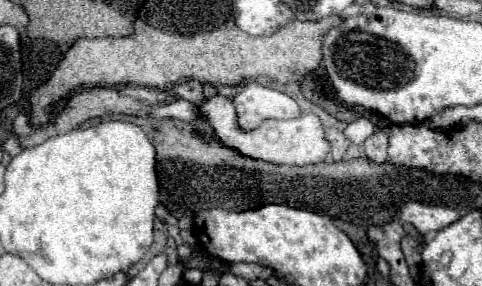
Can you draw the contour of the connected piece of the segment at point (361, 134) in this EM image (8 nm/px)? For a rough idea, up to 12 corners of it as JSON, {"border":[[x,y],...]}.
{"border":[[358,118],[344,128],[344,136],[354,144],[362,144],[372,132],[374,124]]}

